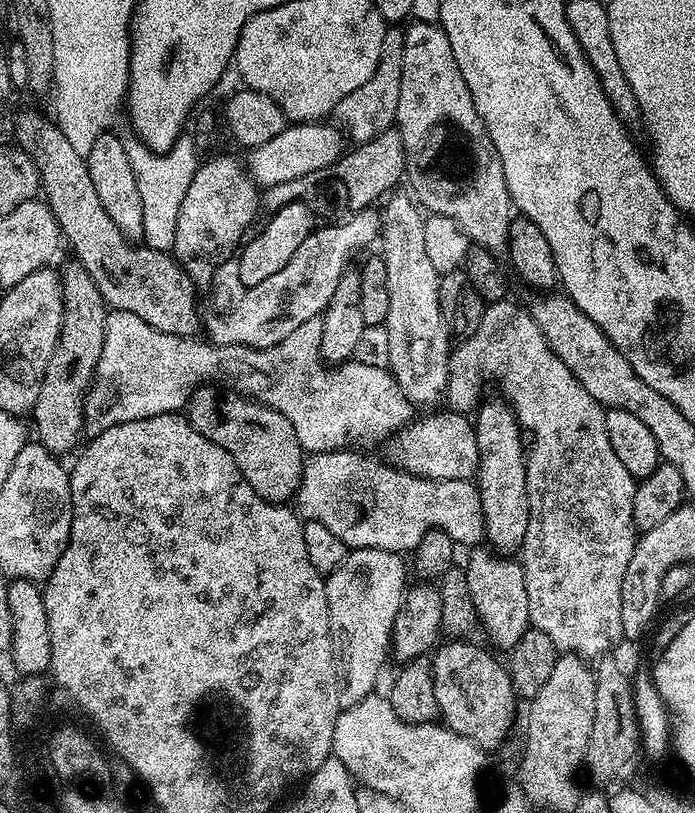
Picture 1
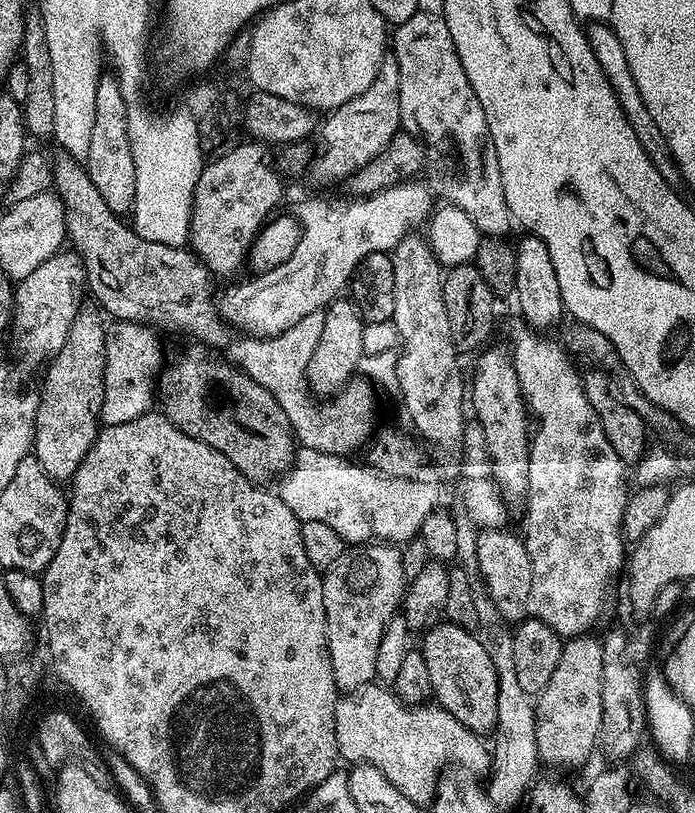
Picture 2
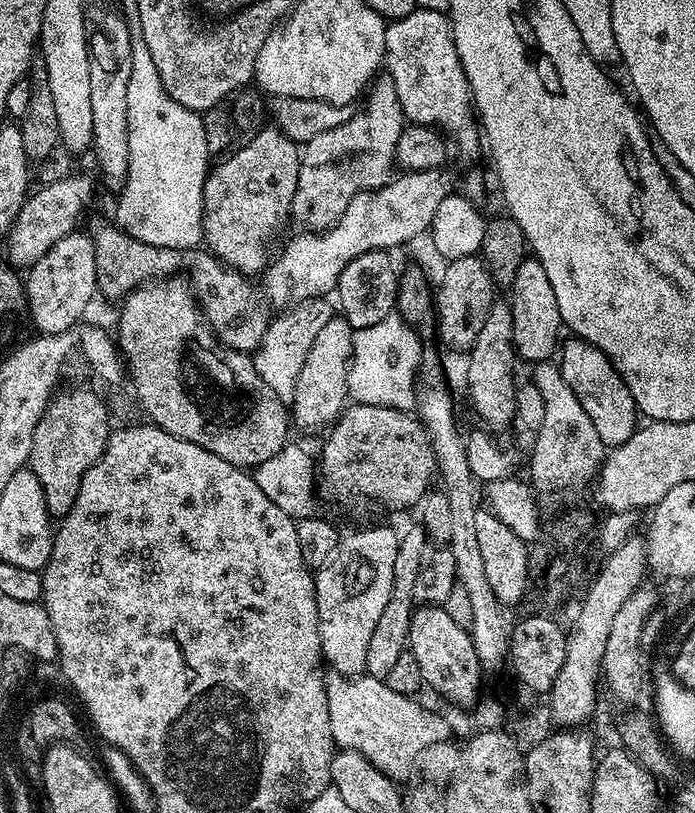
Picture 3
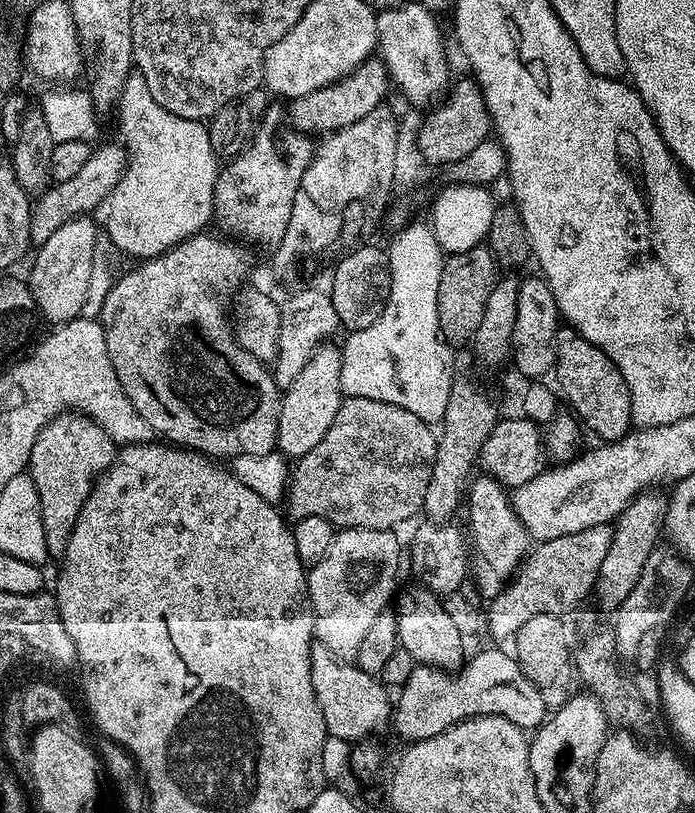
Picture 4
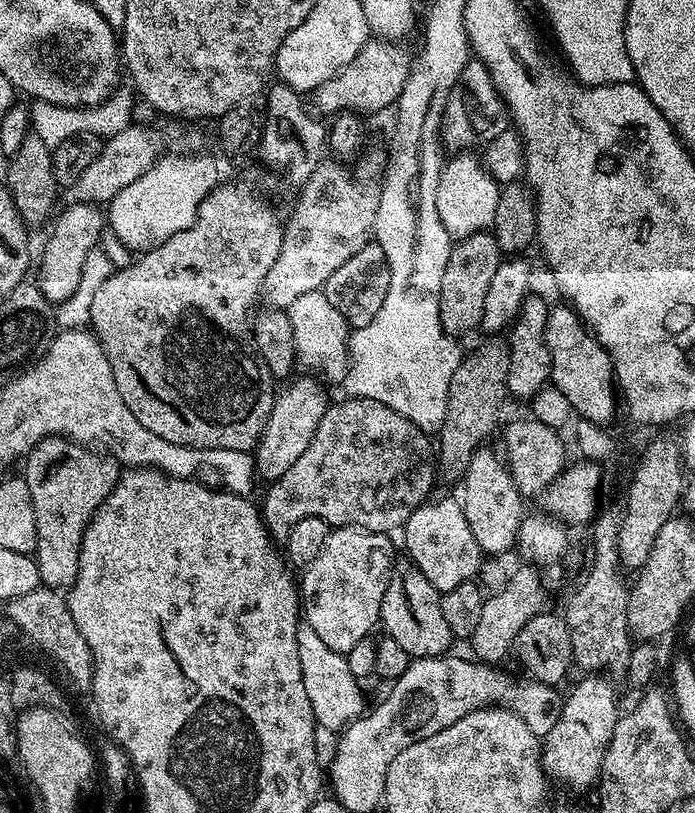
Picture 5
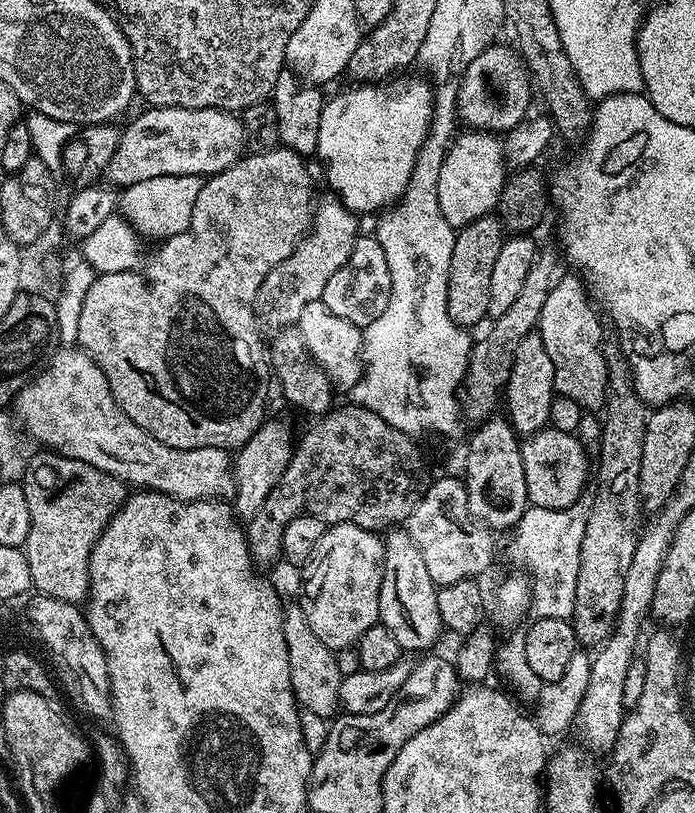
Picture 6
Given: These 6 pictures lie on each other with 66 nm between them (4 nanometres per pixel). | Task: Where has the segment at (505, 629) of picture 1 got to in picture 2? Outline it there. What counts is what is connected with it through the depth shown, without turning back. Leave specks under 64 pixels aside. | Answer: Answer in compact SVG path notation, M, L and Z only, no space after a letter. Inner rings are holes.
M503 527L485 528L477 531L478 562L476 572L482 581L488 597L500 611L502 619L520 622L529 615L531 564L523 539L512 532L504 532Z

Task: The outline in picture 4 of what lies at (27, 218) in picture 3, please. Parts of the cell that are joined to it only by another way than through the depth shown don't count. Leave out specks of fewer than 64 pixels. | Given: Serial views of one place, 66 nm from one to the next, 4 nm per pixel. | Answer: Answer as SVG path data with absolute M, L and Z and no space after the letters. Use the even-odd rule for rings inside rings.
M104 144L97 147L92 153L92 157L74 174L74 178L66 178L66 182L61 184L53 183L35 197L31 205L31 222L29 226L32 235L31 243L39 246L58 230L66 222L70 222L75 216L95 213L95 208L105 203L108 197L121 187L128 170L128 153L123 147L116 144Z

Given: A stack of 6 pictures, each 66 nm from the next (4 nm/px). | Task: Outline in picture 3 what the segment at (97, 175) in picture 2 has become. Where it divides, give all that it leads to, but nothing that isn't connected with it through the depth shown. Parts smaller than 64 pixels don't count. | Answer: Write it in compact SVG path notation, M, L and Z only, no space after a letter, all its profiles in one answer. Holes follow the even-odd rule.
M92 8L86 12L88 61L90 62L90 106L92 107L91 155L96 155L100 176L110 191L119 193L128 183L130 134L126 114L126 90L130 87L134 32L112 8Z

